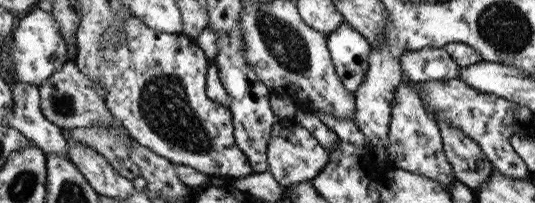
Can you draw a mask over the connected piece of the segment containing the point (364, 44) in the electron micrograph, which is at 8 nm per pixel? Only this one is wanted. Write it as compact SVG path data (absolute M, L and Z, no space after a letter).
M347 22L326 35L326 44L341 84L355 92L369 70L370 43Z

